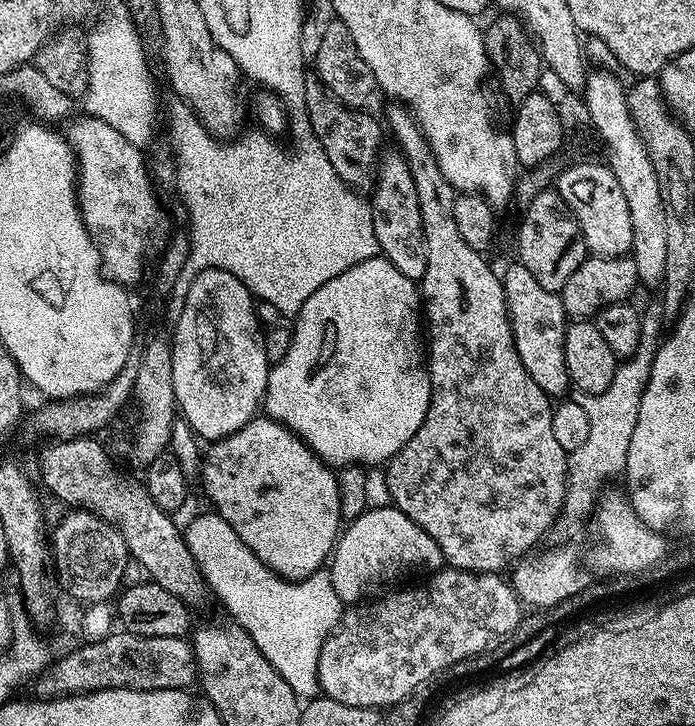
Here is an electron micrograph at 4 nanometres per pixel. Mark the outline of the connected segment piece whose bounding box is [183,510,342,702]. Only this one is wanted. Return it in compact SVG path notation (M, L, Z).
M207 510L201 516L196 516L189 522L188 528L183 529L184 541L195 558L197 566L200 567L200 574L204 583L208 585L208 591L213 597L216 596L224 603L224 608L229 612L231 619L254 638L254 646L262 650L266 662L286 678L286 686L294 690L301 701L307 702L321 695L320 683L318 682L318 658L326 638L332 633L333 628L340 621L342 605L334 594L331 575L327 571L315 572L306 580L288 580L280 576L274 570L267 568L263 562L234 534L234 526L226 522L215 510Z

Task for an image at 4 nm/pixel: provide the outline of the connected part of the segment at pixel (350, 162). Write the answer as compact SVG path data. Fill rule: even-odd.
M314 74L306 75L306 110L312 132L318 138L322 150L326 150L326 158L330 158L330 166L334 166L338 178L342 178L342 182L357 192L367 193L376 183L376 166L382 155L381 121L379 124L370 113L364 112L368 110L350 108L340 100L335 100Z

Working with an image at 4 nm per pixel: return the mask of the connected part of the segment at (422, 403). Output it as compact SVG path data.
M383 255L370 258L366 262L358 262L350 266L338 278L330 278L326 286L318 286L300 311L295 313L296 324L291 325L292 341L282 358L282 362L271 365L268 370L268 381L264 391L263 411L271 420L276 420L282 426L286 426L292 433L300 437L308 445L314 455L323 460L329 466L361 465L380 466L392 459L418 434L418 426L426 418L426 410L430 406L432 397L432 383L428 373L428 361L426 359L426 340L422 335L422 297L418 291L417 281L406 278L402 270L398 270Z

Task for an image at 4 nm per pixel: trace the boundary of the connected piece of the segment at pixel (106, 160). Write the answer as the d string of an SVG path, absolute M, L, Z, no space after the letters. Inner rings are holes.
M81 114L77 120L72 120L68 124L68 132L66 131L66 139L68 145L72 148L72 153L76 156L76 201L80 204L80 213L82 214L82 222L86 226L86 230L90 234L90 238L94 242L94 246L100 255L100 267L105 276L116 284L123 284L125 286L133 286L144 276L144 263L148 260L148 255L152 251L159 249L165 243L166 237L169 235L168 220L164 217L164 208L160 205L160 200L156 197L156 192L152 189L152 180L148 177L148 164L144 161L141 145L129 142L126 138L122 138L122 134L118 134L118 130L114 130L114 126L110 126L107 122L102 122L97 116L89 116Z

